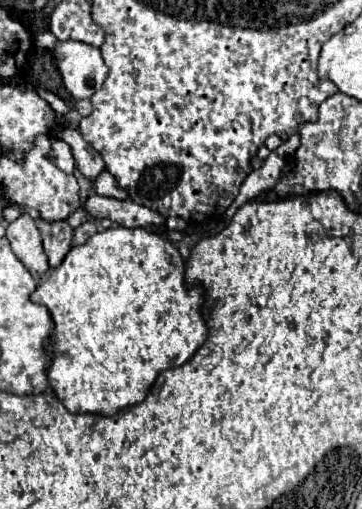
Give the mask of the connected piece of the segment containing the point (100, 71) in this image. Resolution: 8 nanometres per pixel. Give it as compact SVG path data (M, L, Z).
M65 40L53 48L65 88L75 100L91 98L107 78L101 50L85 42Z

